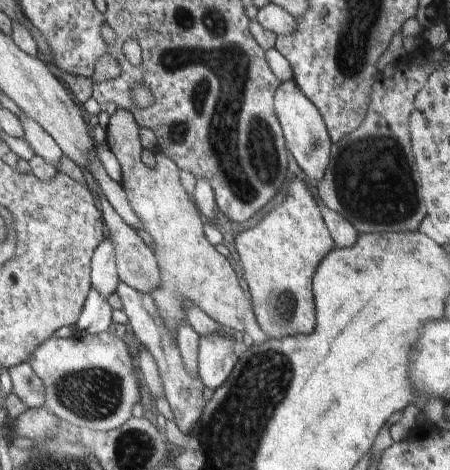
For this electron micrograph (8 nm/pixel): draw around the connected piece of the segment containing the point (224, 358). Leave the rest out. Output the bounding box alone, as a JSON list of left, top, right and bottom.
[198,334,238,388]

